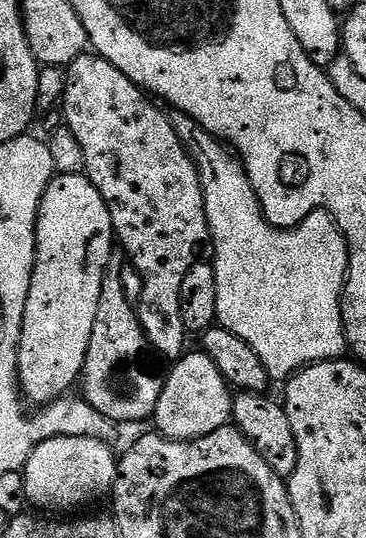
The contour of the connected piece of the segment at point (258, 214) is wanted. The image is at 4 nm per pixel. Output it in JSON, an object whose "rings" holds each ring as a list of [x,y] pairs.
{"rings":[[[177,110],[171,111],[169,118],[172,122],[172,130],[176,130],[184,150],[188,150],[192,162],[198,168],[200,182],[204,190],[204,210],[206,211],[208,226],[210,227],[212,248],[214,244],[212,263],[216,270],[217,323],[221,327],[227,328],[232,334],[236,334],[236,338],[248,342],[248,346],[252,346],[252,350],[256,350],[256,358],[260,358],[260,362],[264,362],[264,370],[268,370],[270,379],[274,382],[289,380],[295,372],[299,372],[302,368],[309,366],[309,364],[319,364],[321,360],[343,359],[347,355],[348,345],[346,343],[346,331],[342,325],[342,287],[346,285],[346,272],[350,268],[350,251],[346,245],[346,238],[342,235],[338,224],[330,217],[329,212],[325,210],[310,210],[307,211],[304,219],[299,220],[292,228],[273,228],[264,218],[262,207],[256,198],[256,190],[252,190],[252,182],[248,182],[246,168],[242,165],[241,159],[222,141],[217,140],[212,134],[208,134],[208,130],[204,130],[204,126],[200,126],[200,122],[196,122],[196,118],[192,118],[188,114]]]}

